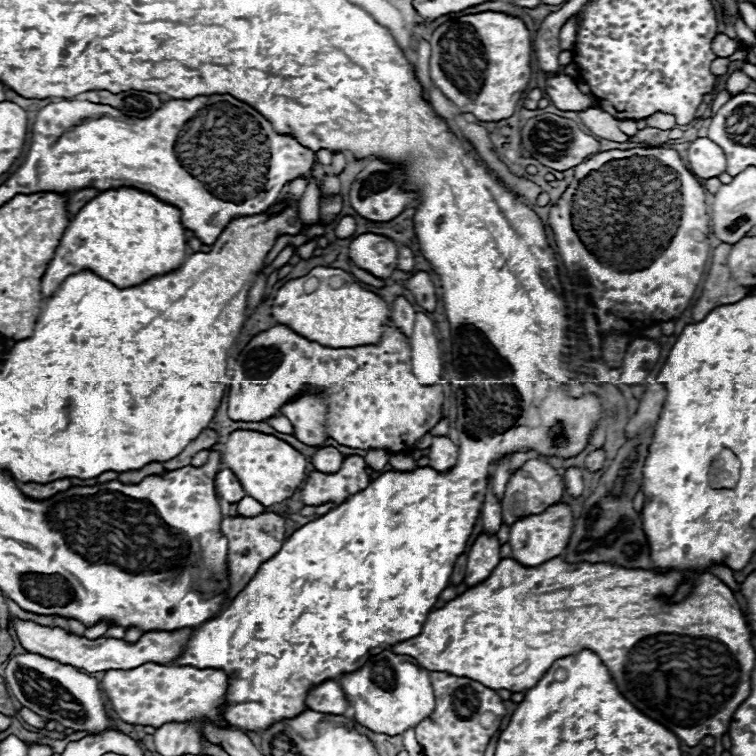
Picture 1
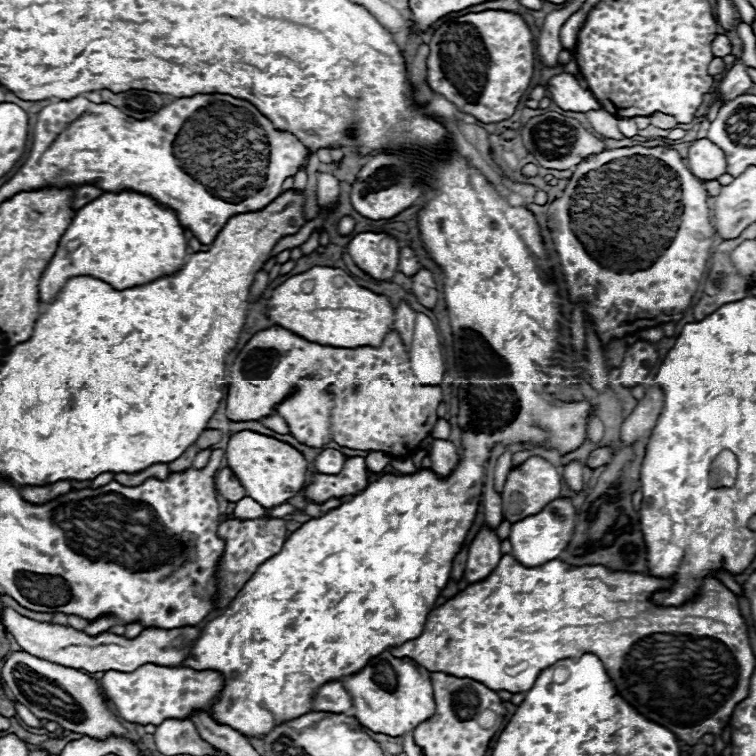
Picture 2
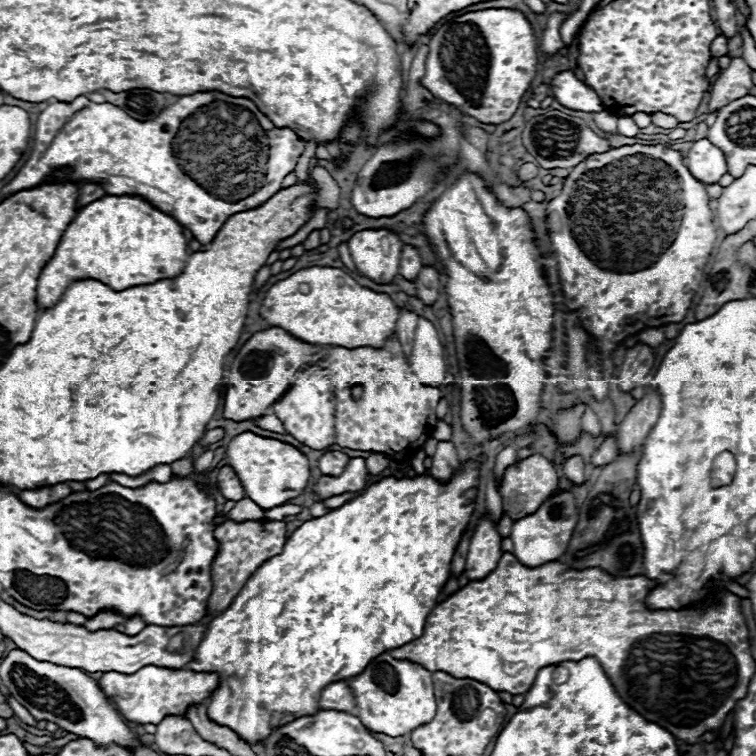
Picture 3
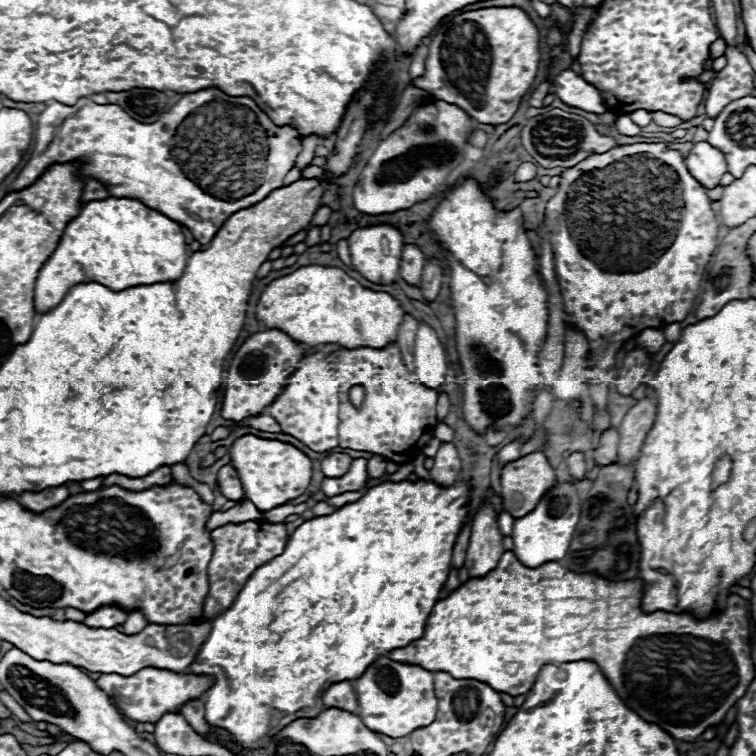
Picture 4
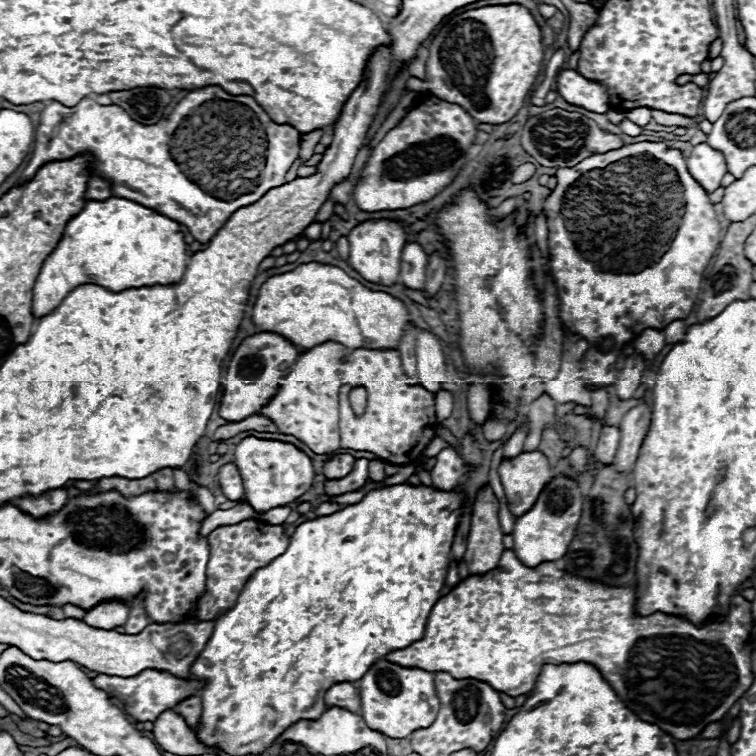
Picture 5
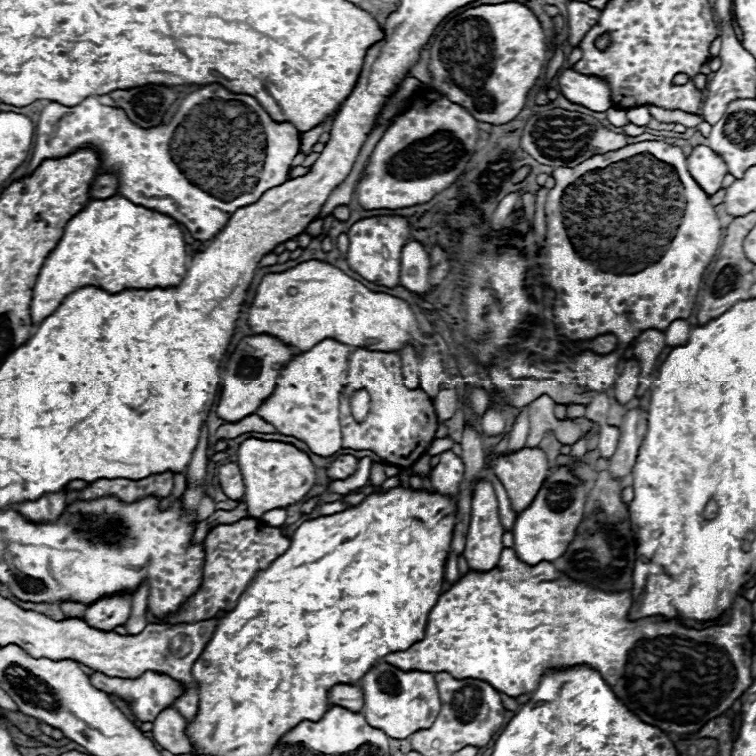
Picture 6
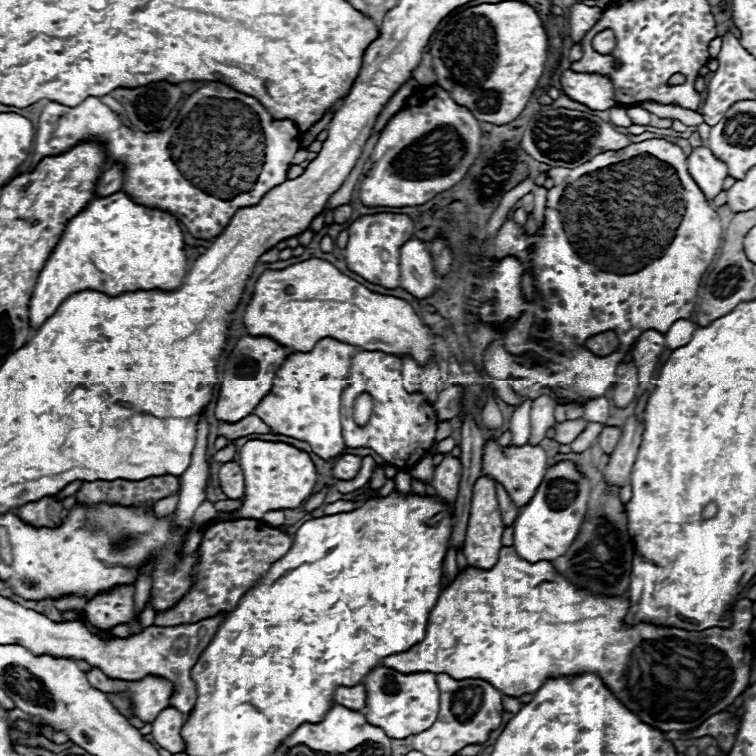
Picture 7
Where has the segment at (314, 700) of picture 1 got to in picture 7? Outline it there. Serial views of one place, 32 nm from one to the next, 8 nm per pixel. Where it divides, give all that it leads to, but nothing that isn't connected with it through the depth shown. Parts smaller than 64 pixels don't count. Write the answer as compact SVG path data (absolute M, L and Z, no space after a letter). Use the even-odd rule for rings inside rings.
M362 684L356 686L342 686L334 690L334 704L346 706L348 710L362 712L366 706L366 690Z

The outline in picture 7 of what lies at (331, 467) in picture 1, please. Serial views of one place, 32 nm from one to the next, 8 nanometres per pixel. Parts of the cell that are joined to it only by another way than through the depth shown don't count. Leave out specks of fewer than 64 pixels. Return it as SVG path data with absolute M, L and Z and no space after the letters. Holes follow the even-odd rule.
M344 454L338 458L338 462L332 466L332 476L336 480L350 480L356 476L356 472L360 470L360 456L352 456L352 454Z

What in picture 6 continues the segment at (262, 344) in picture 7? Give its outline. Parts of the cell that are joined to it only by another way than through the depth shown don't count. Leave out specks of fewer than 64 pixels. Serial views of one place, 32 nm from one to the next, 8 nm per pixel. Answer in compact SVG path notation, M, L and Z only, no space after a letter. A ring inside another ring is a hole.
M254 334L242 338L242 342L236 346L232 352L228 366L226 366L226 376L222 380L222 394L218 402L216 414L226 420L226 422L238 422L250 414L254 414L262 402L274 392L278 386L280 370L296 356L296 350L276 336L270 334Z

